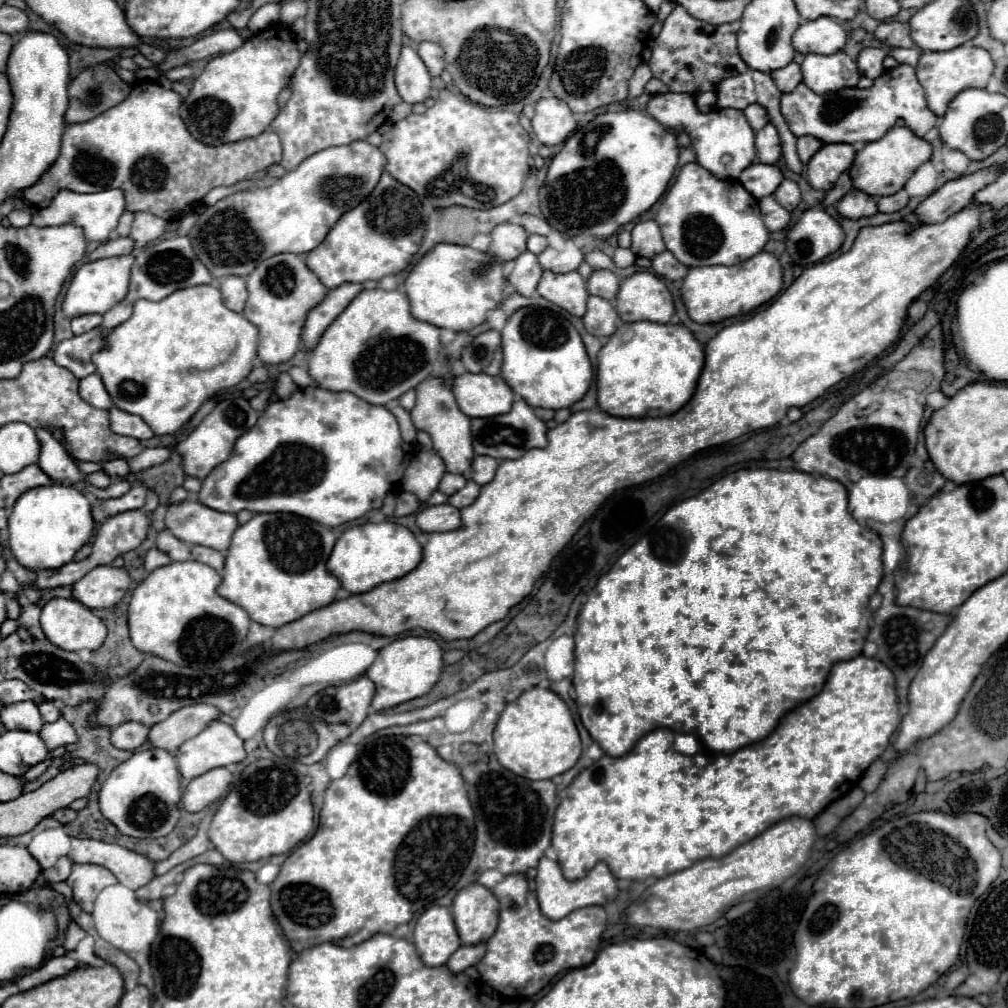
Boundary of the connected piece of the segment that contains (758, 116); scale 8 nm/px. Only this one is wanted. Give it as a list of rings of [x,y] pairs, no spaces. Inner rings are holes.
[[[749,104],[749,106],[745,108],[745,116],[747,116],[747,120],[749,120],[749,124],[751,124],[751,128],[753,128],[755,132],[761,130],[765,124],[769,124],[767,110],[765,110],[763,106],[759,106],[759,104]]]

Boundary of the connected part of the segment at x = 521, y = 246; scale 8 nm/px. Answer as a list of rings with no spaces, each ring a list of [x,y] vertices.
[[[499,224],[491,232],[493,242],[489,246],[489,254],[503,262],[513,260],[527,250],[527,236],[529,234],[519,224]]]

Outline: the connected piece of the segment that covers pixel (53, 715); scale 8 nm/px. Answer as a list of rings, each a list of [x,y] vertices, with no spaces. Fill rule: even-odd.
[[[39,704],[39,712],[45,722],[55,722],[61,716],[61,710],[57,708],[57,704]]]

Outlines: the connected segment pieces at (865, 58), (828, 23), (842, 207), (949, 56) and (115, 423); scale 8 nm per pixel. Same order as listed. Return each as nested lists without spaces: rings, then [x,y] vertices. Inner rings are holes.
[[[863,48],[859,58],[857,58],[857,66],[861,70],[861,74],[865,74],[867,78],[875,80],[877,76],[883,74],[883,58],[887,56],[887,52],[883,48]]]
[[[829,16],[807,20],[793,34],[793,46],[803,54],[835,54],[843,50],[845,40],[847,32],[843,26]]]
[[[851,190],[849,194],[845,194],[845,198],[841,198],[837,210],[839,210],[841,216],[857,220],[857,218],[863,218],[863,216],[877,214],[877,202],[861,190]],[[853,196],[861,196],[861,198],[853,198]]]
[[[971,44],[957,46],[947,52],[923,52],[917,62],[917,80],[923,88],[933,88],[933,98],[929,98],[929,110],[935,116],[943,116],[949,102],[965,88],[985,88],[993,74],[993,60],[987,50],[975,48]]]
[[[111,408],[109,414],[111,414],[111,424],[109,426],[115,434],[131,436],[131,438],[137,438],[137,440],[149,440],[149,438],[155,436],[155,432],[139,416],[127,414],[119,408]]]

